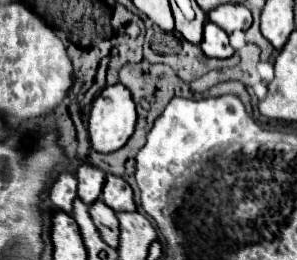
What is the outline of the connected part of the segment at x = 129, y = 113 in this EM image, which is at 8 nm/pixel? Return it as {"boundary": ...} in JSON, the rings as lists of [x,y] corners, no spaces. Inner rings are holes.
{"boundary":[[[121,83],[105,87],[93,101],[89,113],[89,139],[99,153],[113,153],[121,149],[135,129],[135,103],[129,89]]]}

